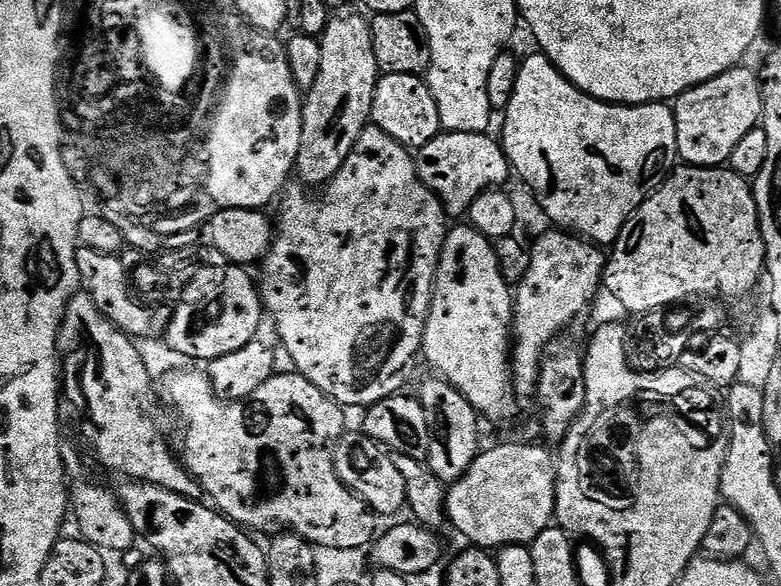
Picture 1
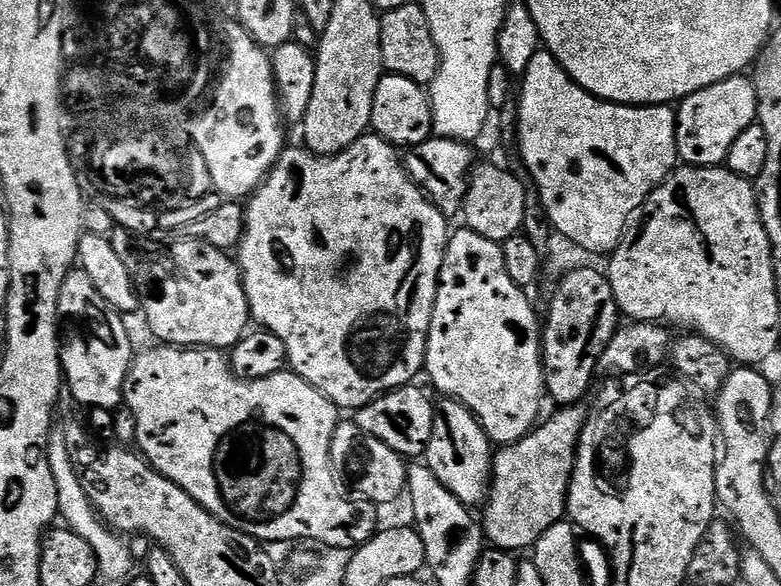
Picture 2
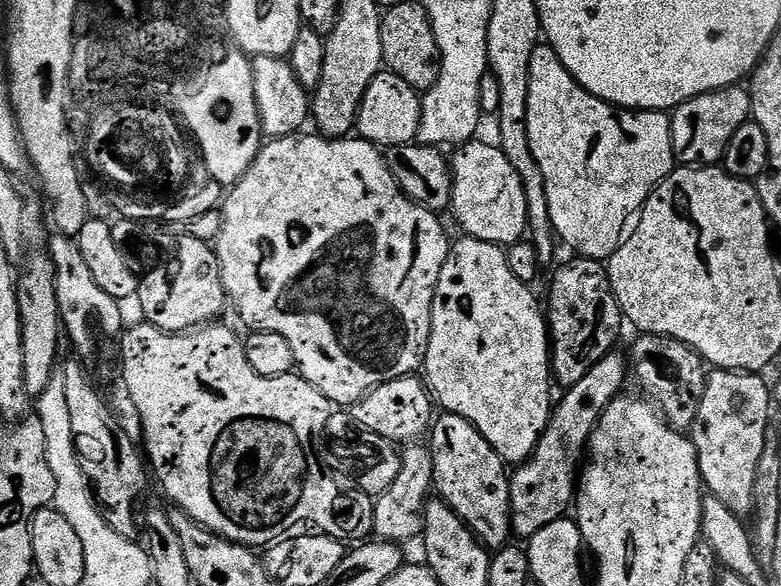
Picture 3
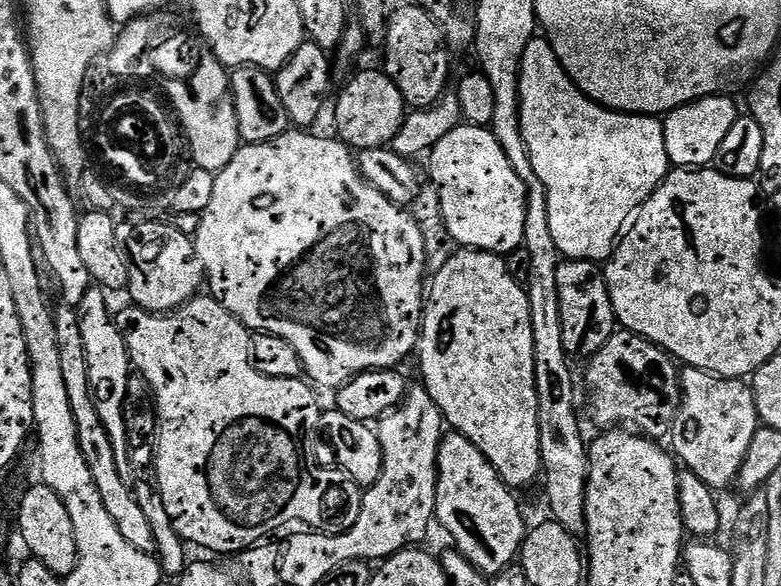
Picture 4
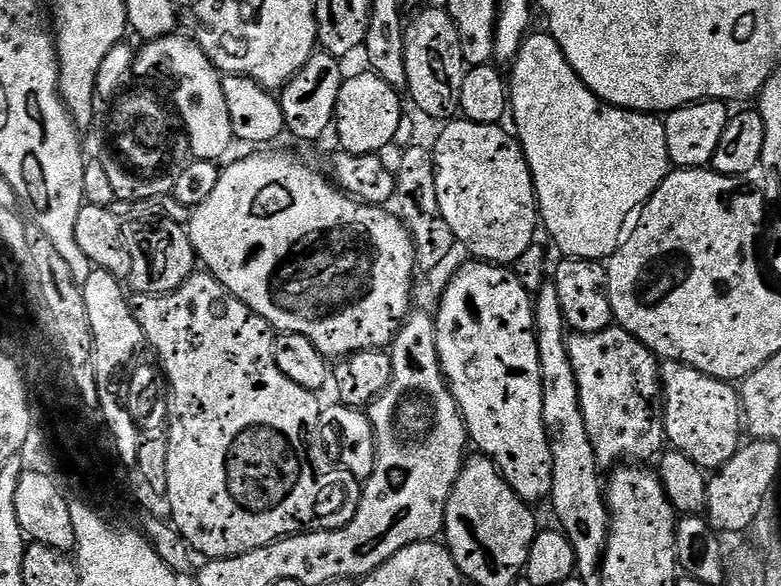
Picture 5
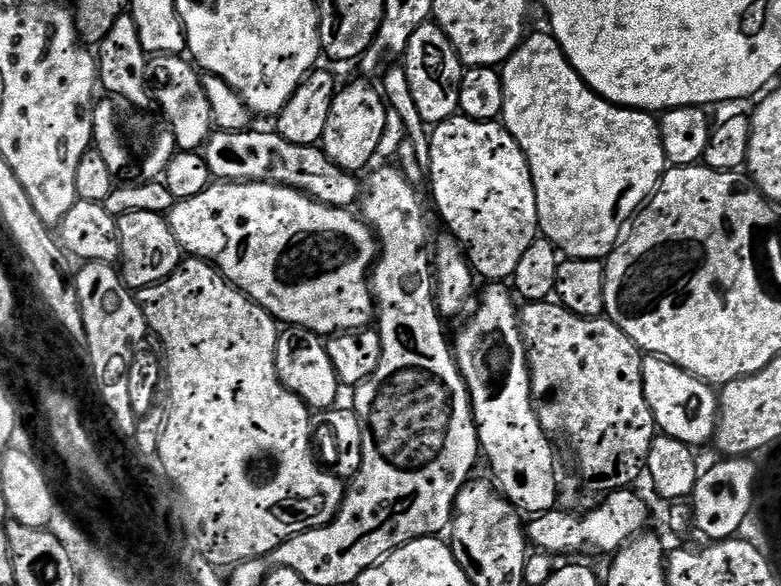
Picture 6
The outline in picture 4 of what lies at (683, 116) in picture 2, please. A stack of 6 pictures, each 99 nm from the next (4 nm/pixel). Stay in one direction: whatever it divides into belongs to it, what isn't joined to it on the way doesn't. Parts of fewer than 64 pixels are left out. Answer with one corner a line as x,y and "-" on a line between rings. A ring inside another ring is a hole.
731,95
703,96
701,100
675,108
663,117
669,165
695,170
711,165
715,161
726,134
730,134
730,126
734,126
738,118
736,104
728,96

